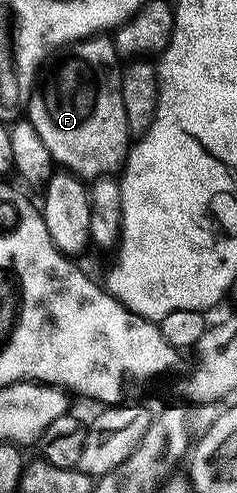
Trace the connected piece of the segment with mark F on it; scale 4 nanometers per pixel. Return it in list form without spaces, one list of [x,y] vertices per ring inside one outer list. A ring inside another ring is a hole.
[[[93,36],[65,45],[59,52],[53,53],[36,75],[36,85],[28,97],[26,120],[34,124],[38,136],[42,136],[42,144],[46,144],[53,163],[60,165],[61,162],[65,171],[81,180],[111,175],[123,167],[128,157],[130,131],[126,124],[126,108],[122,104],[121,73],[122,58],[116,52],[115,41],[108,36]]]

